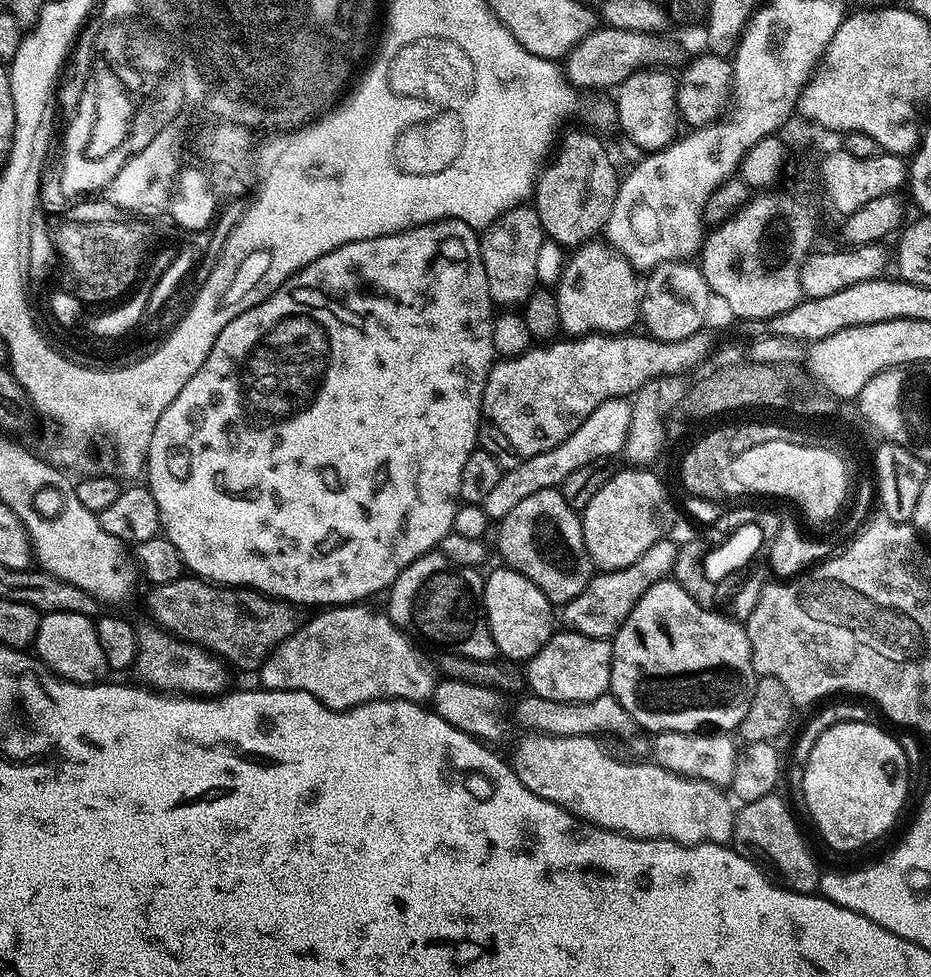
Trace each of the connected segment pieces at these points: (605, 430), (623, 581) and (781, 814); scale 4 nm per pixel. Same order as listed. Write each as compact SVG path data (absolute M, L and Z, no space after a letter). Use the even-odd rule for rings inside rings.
M624 398L602 402L602 406L598 406L598 410L594 410L594 414L590 414L590 418L586 418L586 422L582 422L582 426L578 426L578 430L574 430L574 434L570 434L566 442L554 446L554 450L546 450L542 454L534 454L516 462L509 472L507 469L498 478L491 494L484 499L483 506L489 521L498 522L506 514L510 514L510 510L514 510L514 506L518 506L522 498L530 498L530 494L538 494L538 490L559 489L560 484L566 482L567 476L574 474L578 466L586 466L586 462L619 457L626 442L629 409Z
M665 538L654 542L654 546L650 546L650 550L646 550L646 554L638 558L638 562L630 562L630 566L609 572L597 571L586 590L582 590L578 598L563 605L567 631L586 634L599 640L615 637L622 622L630 618L630 610L638 606L638 598L642 598L642 594L646 594L646 590L650 590L650 586L654 586L659 580L669 579L673 575L677 547L677 541Z
M780 794L758 798L736 812L731 843L739 856L744 856L757 868L771 874L783 887L792 892L815 893L820 886L822 868L816 865L792 812Z

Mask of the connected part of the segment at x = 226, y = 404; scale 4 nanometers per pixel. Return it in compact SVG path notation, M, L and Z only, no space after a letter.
M436 220L432 224L419 224L416 228L408 228L405 232L395 232L389 236L379 236L369 240L359 240L350 242L314 262L310 262L305 268L295 272L281 288L274 290L258 306L238 314L234 322L230 322L222 329L222 334L214 338L214 346L210 346L210 354L206 354L206 362L198 366L198 374L182 386L178 393L178 398L166 406L166 414L158 418L154 434L150 438L148 447L148 462L146 465L146 486L154 494L154 502L158 502L160 511L160 527L163 535L167 536L170 542L178 550L182 558L185 569L191 575L200 577L217 586L239 586L251 588L257 592L262 592L266 596L277 600L283 600L293 606L300 604L320 604L316 606L339 606L342 604L359 604L367 601L367 596L372 596L375 592L383 593L391 588L393 582L420 556L427 556L433 551L432 548L441 543L444 537L452 531L454 514L460 499L460 483L462 482L462 466L466 466L466 458L478 446L478 437L482 427L482 398L484 397L484 387L488 381L488 375L492 369L494 361L497 359L494 350L494 330L492 329L492 317L494 315L494 305L490 298L490 286L486 286L486 266L482 266L482 254L480 253L480 236L477 229L466 226L466 222L461 220Z

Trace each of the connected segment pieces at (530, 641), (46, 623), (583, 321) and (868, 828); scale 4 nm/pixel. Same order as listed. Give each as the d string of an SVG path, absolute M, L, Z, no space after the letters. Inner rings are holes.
M499 567L484 576L484 609L490 634L496 643L497 653L505 661L526 662L534 654L538 654L538 650L542 650L546 642L550 642L554 631L554 606L548 601L546 594L542 594L542 590L538 590L538 586L530 582L530 578L518 574L510 567Z
M50 612L40 617L34 652L50 671L75 684L98 684L109 675L106 654L98 642L98 630L93 617L82 614Z
M593 238L579 245L565 259L560 282L554 288L561 329L572 338L627 333L640 314L642 280L636 276L639 275L632 263L603 239Z
M846 722L838 726L830 726L818 742L814 742L814 750L810 750L810 758L804 764L804 795L802 803L808 807L808 812L812 815L812 820L816 823L816 828L820 831L820 840L828 844L839 854L845 852L856 852L859 848L864 848L867 844L875 842L879 836L884 836L892 828L892 823L900 816L900 811L904 808L904 803L908 800L908 756L904 753L904 748L888 732L883 732L875 722L863 724L862 722Z

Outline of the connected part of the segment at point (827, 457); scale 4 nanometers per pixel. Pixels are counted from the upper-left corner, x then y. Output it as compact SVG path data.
M790 441L762 442L762 446L753 446L739 454L732 468L736 468L736 480L740 480L746 489L754 488L757 497L777 496L780 500L797 504L812 520L832 520L839 514L848 496L848 468L842 457L840 452L819 449L818 446L798 446Z

